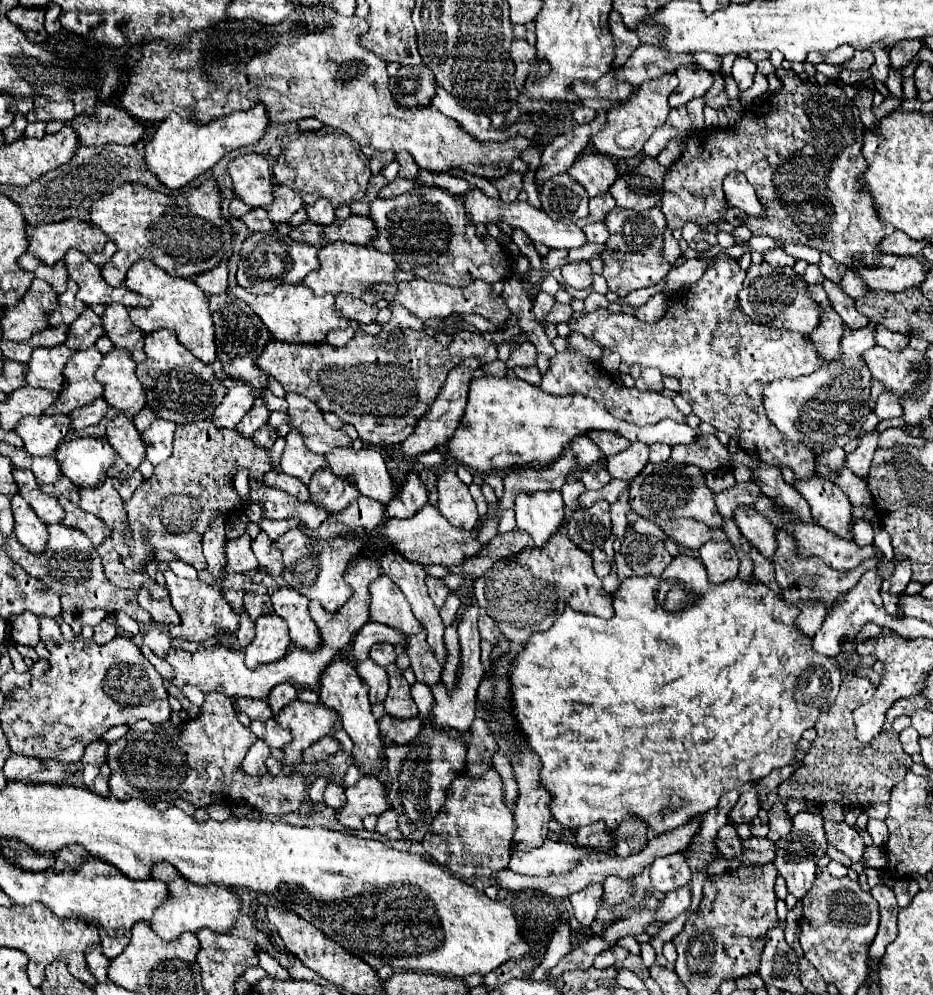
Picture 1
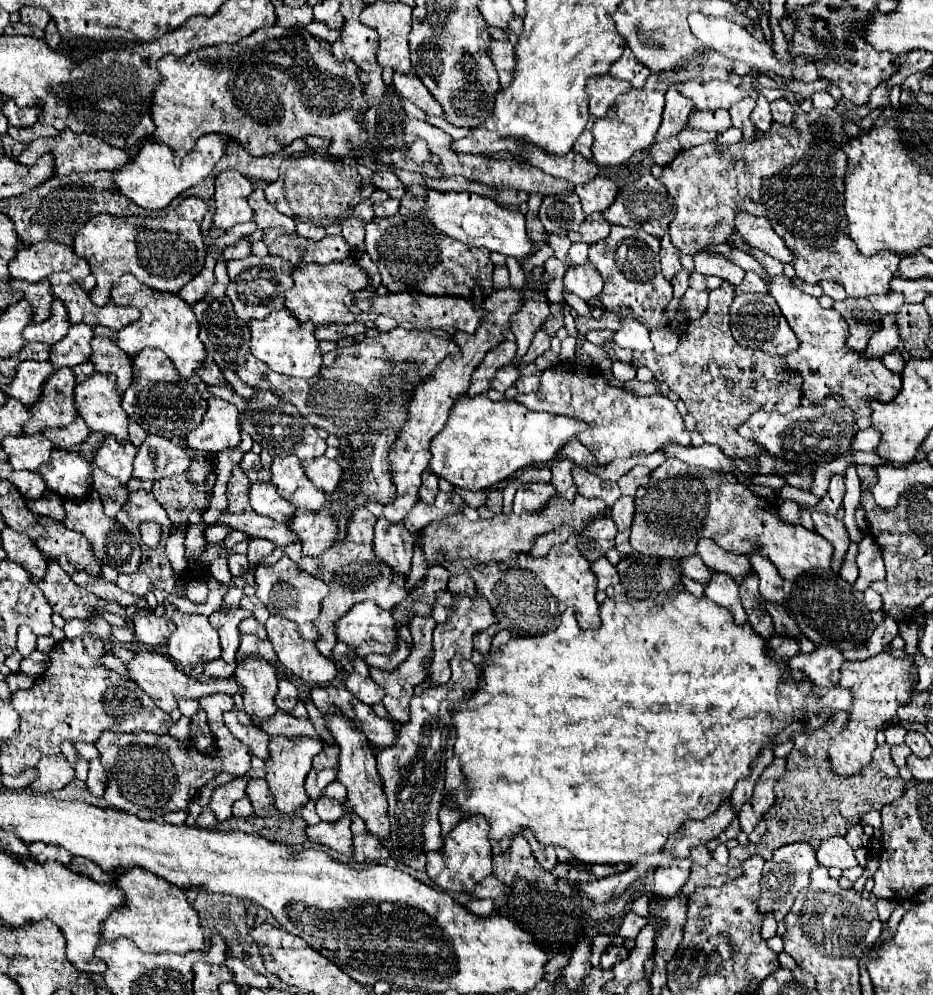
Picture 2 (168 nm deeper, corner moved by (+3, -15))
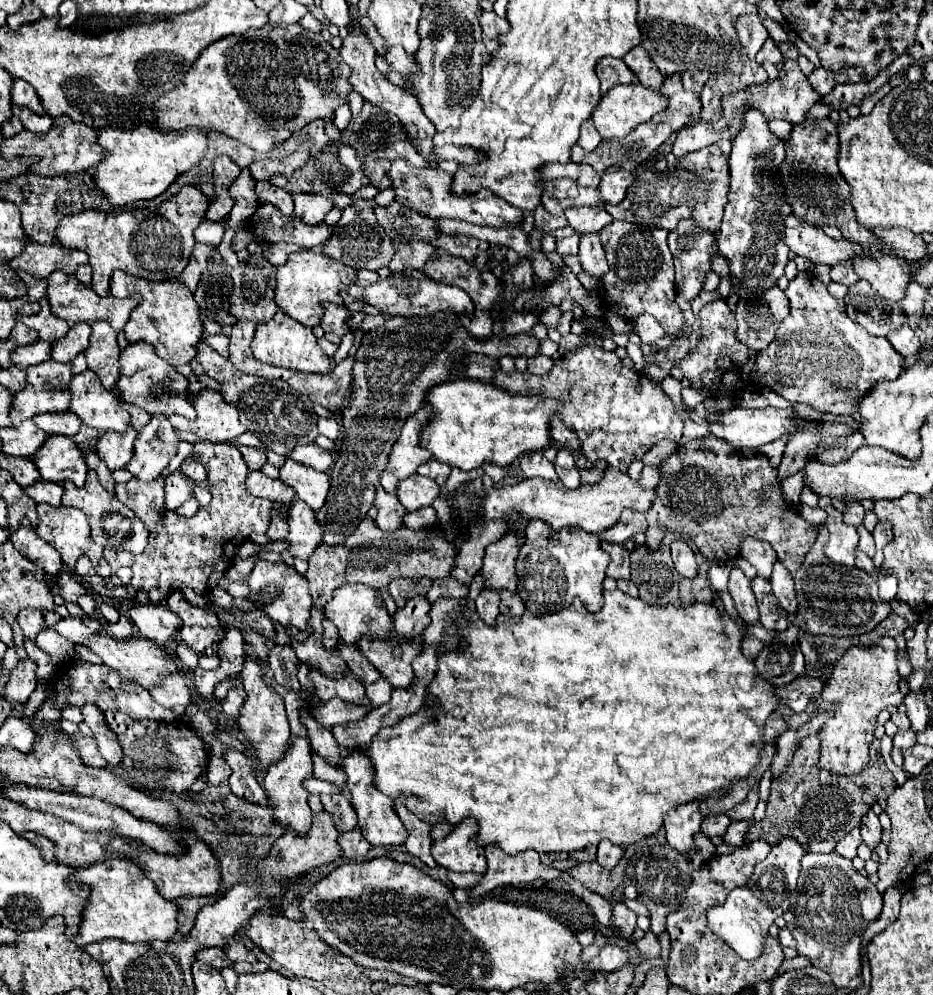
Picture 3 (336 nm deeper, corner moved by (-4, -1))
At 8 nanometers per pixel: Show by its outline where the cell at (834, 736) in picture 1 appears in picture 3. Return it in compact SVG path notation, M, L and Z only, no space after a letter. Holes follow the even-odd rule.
M818 735L802 739L800 749L794 753L788 769L772 781L766 815L762 821L752 823L752 837L764 839L768 845L776 845L784 837L796 837L806 851L832 853L834 845L860 825L860 819L870 811L870 807L878 799L886 799L896 789L892 773L886 769L886 763L880 755L880 741L876 741L874 747L876 753L872 761L858 775L846 777L828 773L816 765L820 749Z

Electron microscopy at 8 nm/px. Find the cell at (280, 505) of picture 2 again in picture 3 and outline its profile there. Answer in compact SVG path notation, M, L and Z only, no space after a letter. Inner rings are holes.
M252 471L246 477L246 491L254 497L268 499L268 501L280 501L280 503L292 503L294 489L290 485L284 485L280 479L270 479L262 471Z

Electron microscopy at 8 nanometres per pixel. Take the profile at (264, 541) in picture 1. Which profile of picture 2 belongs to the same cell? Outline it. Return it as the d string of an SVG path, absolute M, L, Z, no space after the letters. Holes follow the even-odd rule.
M251 539L249 541L249 553L247 553L249 563L259 565L263 561L263 557L267 557L273 551L273 547L275 547L275 543L271 543L267 539Z

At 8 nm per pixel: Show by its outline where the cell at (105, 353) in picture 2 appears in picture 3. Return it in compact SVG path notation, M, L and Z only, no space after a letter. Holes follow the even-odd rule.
M96 321L92 325L90 345L84 351L84 357L88 369L98 375L102 387L106 389L112 389L118 383L118 355L120 349L116 345L116 333L106 321Z

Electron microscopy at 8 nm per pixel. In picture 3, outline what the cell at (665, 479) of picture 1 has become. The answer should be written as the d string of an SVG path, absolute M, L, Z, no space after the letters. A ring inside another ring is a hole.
M706 435L680 445L660 467L662 481L656 487L658 495L646 513L646 545L650 549L660 549L664 533L678 531L690 535L708 561L722 561L738 557L742 541L752 537L768 541L778 553L780 563L784 563L790 573L796 573L808 547L816 541L818 527L808 525L800 513L782 499L780 485L776 483L776 467L770 465L764 453L746 455L718 437ZM758 493L766 495L766 499L760 501Z

